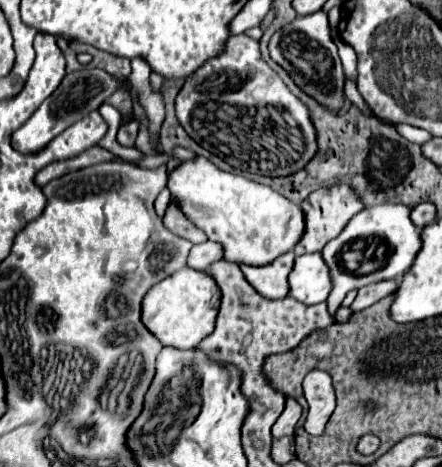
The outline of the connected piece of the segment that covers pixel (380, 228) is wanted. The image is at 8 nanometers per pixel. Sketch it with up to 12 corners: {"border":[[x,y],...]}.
{"border":[[404,204],[358,212],[322,248],[334,282],[350,290],[400,280],[420,248]]}

